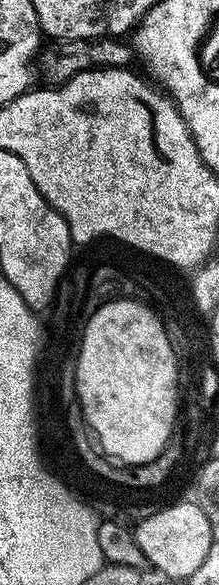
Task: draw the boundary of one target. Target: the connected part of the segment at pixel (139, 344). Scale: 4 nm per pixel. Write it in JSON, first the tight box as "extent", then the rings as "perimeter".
{"extent":[76,305,173,466],"perimeter":[[[111,305],[104,313],[94,315],[92,329],[81,339],[76,363],[76,401],[81,405],[87,427],[94,434],[99,448],[109,458],[125,466],[136,466],[155,459],[156,449],[164,449],[171,439],[168,425],[172,425],[173,365],[172,353],[160,325],[137,305]]]}

